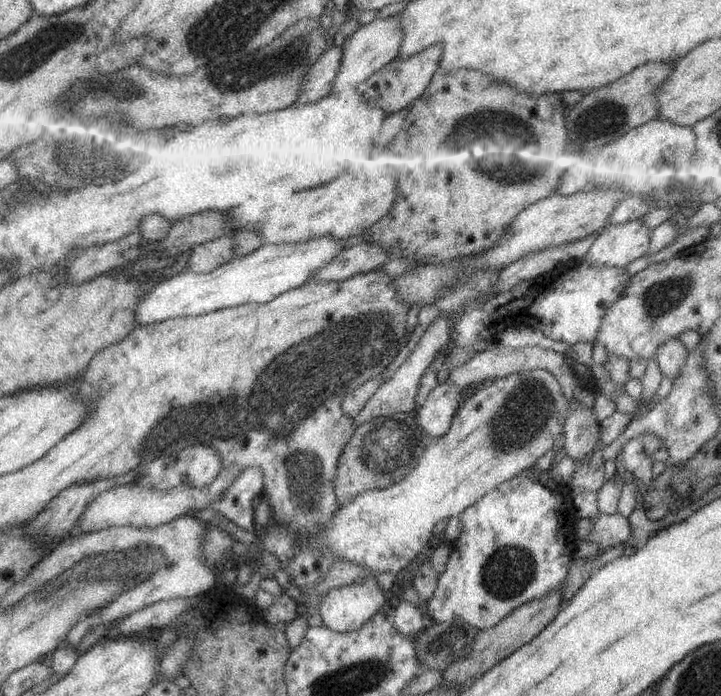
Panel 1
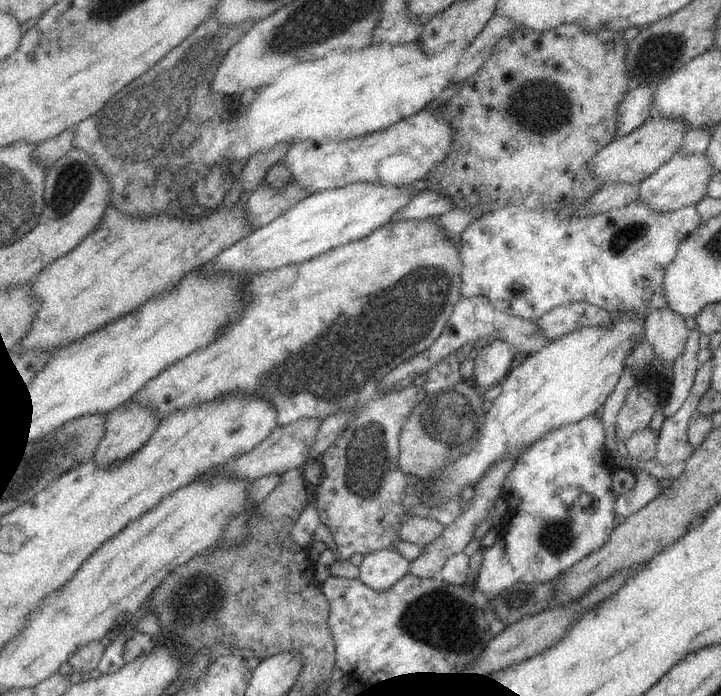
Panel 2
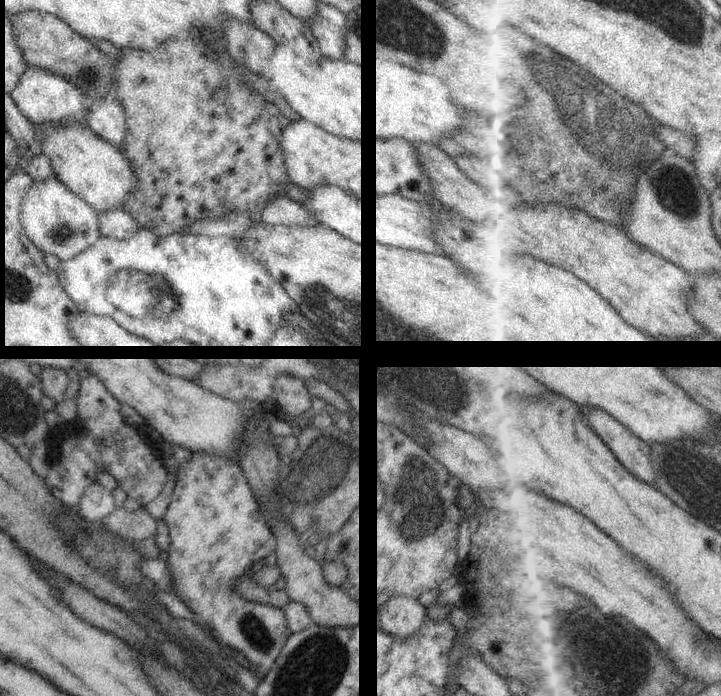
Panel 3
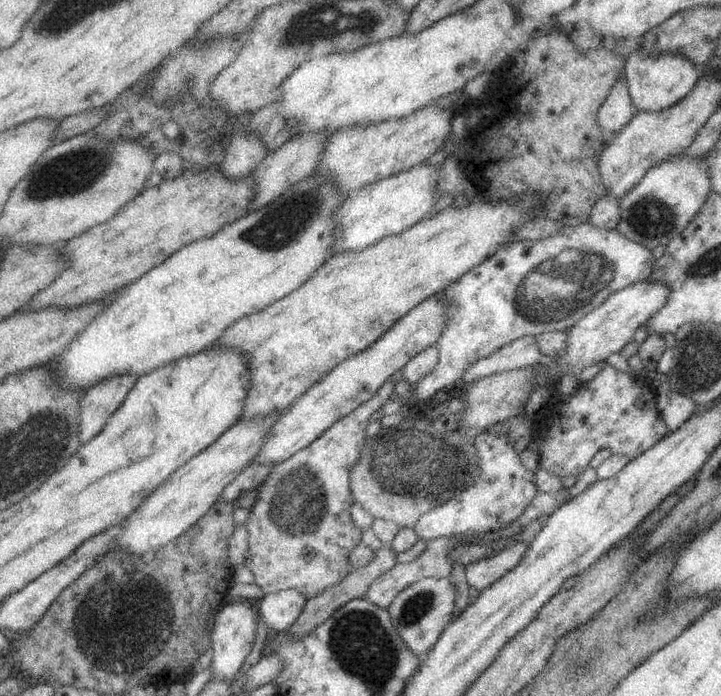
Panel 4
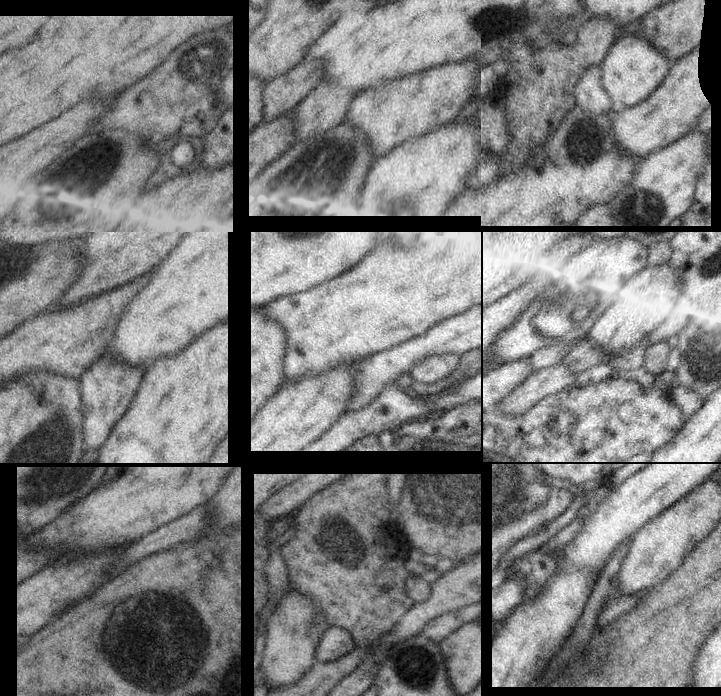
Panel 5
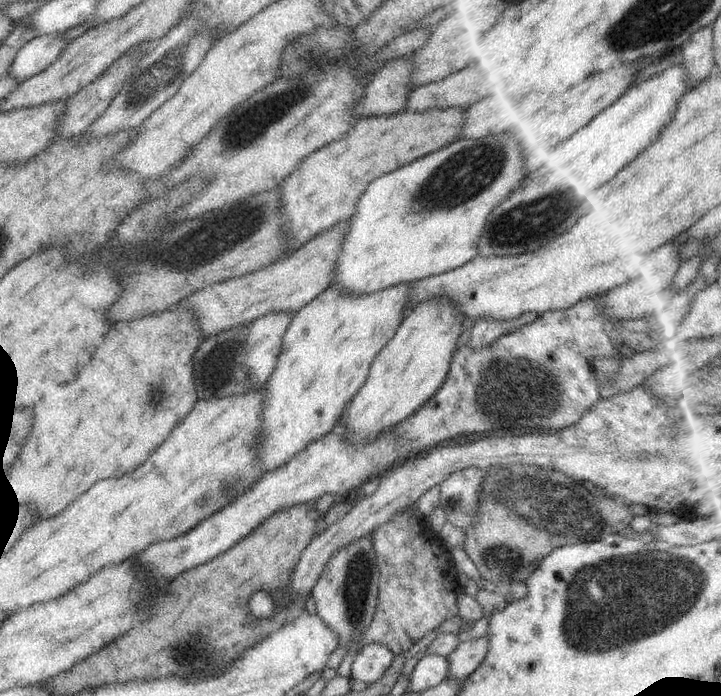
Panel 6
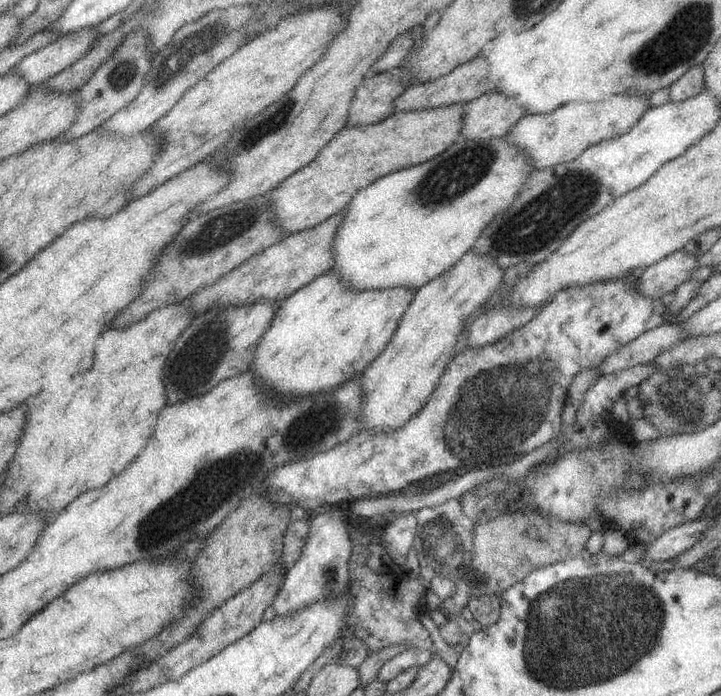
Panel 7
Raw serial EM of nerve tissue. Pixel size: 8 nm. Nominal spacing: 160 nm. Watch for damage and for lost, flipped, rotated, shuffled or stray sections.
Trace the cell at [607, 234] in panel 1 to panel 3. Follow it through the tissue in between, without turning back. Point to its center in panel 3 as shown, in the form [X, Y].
[59, 223]

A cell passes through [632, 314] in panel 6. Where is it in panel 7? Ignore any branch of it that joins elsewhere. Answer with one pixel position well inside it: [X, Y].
[665, 276]

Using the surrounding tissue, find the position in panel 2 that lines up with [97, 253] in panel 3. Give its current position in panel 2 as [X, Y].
[659, 207]

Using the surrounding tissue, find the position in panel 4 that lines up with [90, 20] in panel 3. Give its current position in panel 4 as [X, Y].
[619, 25]

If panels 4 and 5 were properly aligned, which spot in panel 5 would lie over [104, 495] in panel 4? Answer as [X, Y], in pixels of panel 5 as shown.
[121, 519]

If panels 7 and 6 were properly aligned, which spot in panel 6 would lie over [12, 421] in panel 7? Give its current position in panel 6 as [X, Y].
[45, 397]

